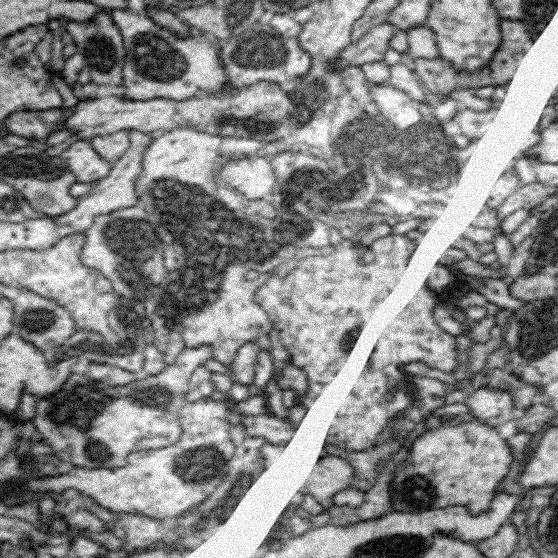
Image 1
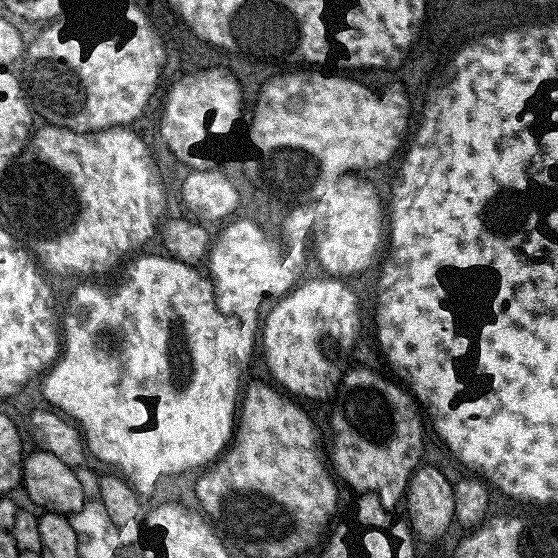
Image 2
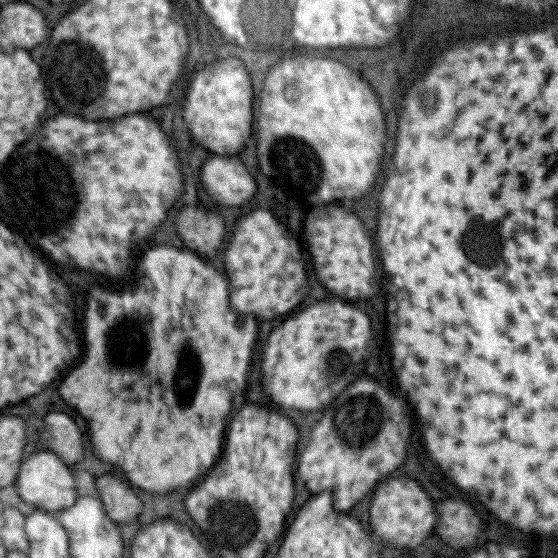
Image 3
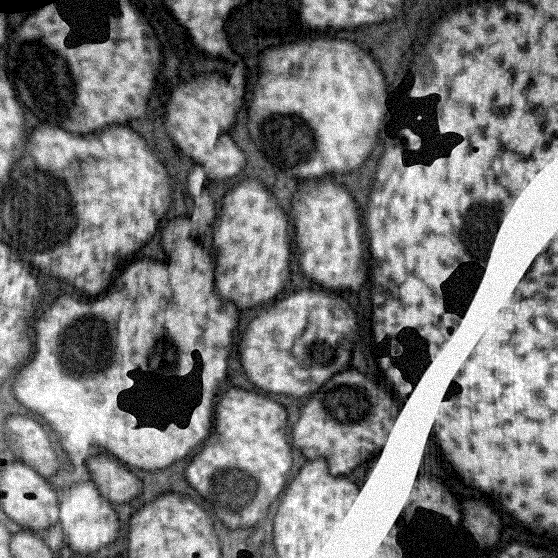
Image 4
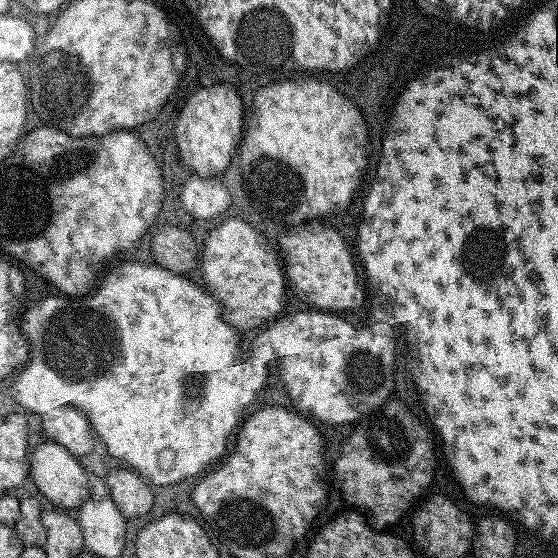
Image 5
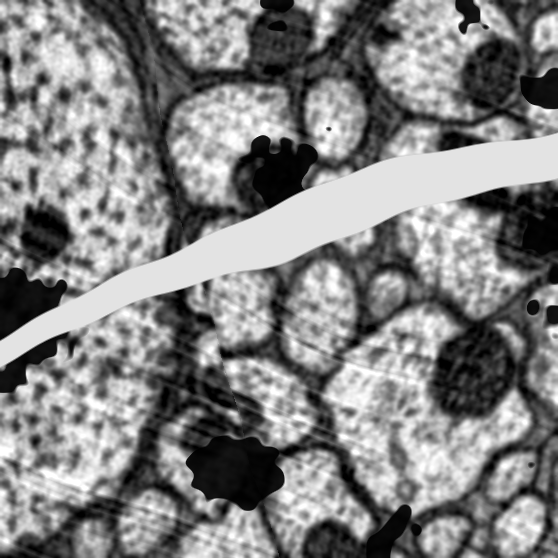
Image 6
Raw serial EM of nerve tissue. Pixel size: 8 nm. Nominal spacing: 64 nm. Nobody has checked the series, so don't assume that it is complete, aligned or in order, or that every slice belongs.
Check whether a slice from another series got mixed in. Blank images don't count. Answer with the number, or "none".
1

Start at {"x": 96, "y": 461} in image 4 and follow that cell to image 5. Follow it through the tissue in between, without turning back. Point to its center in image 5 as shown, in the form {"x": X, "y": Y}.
{"x": 129, "y": 495}

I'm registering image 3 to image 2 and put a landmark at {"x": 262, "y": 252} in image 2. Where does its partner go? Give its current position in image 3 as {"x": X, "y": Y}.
{"x": 283, "y": 247}

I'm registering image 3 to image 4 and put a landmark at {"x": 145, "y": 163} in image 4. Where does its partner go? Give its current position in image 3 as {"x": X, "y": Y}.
{"x": 157, "y": 152}

